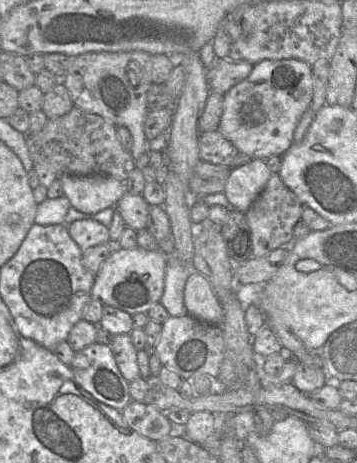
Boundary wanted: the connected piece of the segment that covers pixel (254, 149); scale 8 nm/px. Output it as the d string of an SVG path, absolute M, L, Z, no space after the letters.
M264 59L253 65L249 76L223 96L223 113L218 126L238 150L252 159L282 156L293 144L295 128L309 108L313 94L312 68L299 59Z

